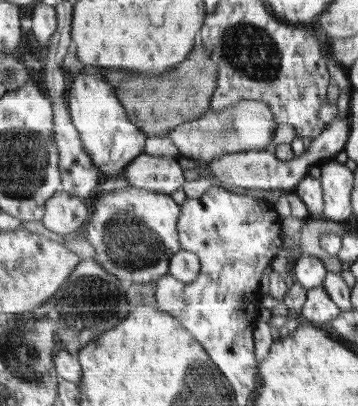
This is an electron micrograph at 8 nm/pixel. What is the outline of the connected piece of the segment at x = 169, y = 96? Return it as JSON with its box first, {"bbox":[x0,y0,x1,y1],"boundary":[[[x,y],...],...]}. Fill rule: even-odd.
{"bbox":[105,41,219,137],"boundary":[[[199,41],[199,43],[195,45],[195,51],[191,51],[191,53],[193,53],[191,57],[187,57],[183,63],[175,65],[173,69],[169,69],[169,71],[163,75],[167,76],[167,79],[185,79],[185,81],[161,81],[161,79],[159,79],[161,75],[149,75],[155,76],[155,79],[149,79],[149,87],[151,87],[153,91],[165,91],[165,93],[141,93],[141,89],[147,85],[147,75],[119,69],[105,71],[105,77],[107,77],[109,83],[115,87],[117,97],[119,97],[126,106],[130,121],[134,122],[147,137],[167,136],[172,131],[176,131],[179,125],[196,121],[205,116],[205,112],[209,112],[209,110],[212,109],[212,99],[215,95],[215,90],[219,87],[219,63],[215,63],[215,61],[211,59],[211,53],[207,51],[203,41]]]}

